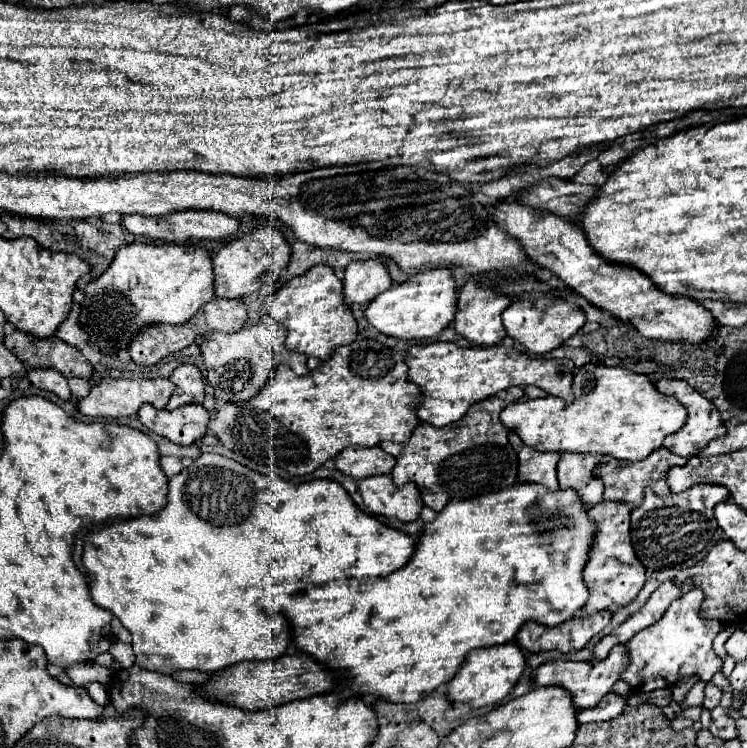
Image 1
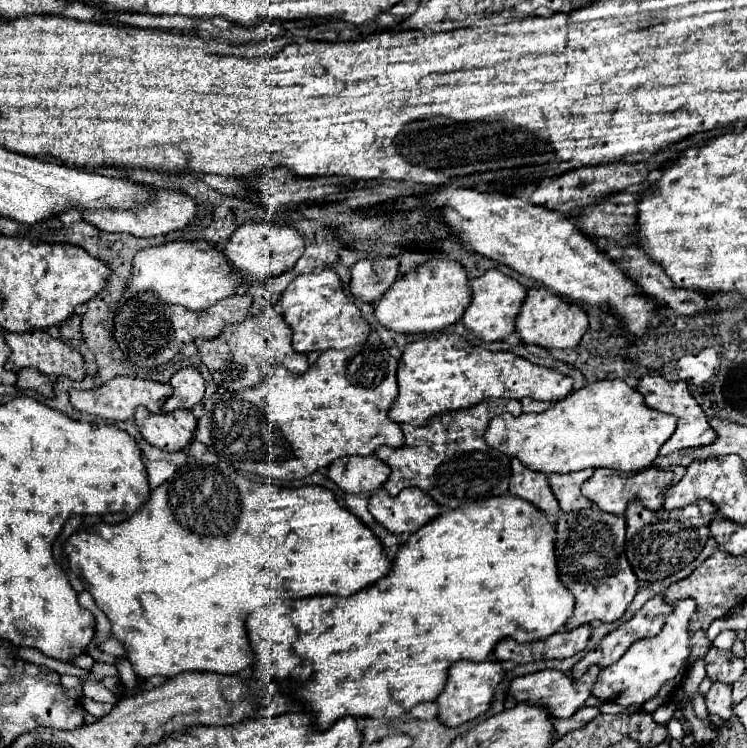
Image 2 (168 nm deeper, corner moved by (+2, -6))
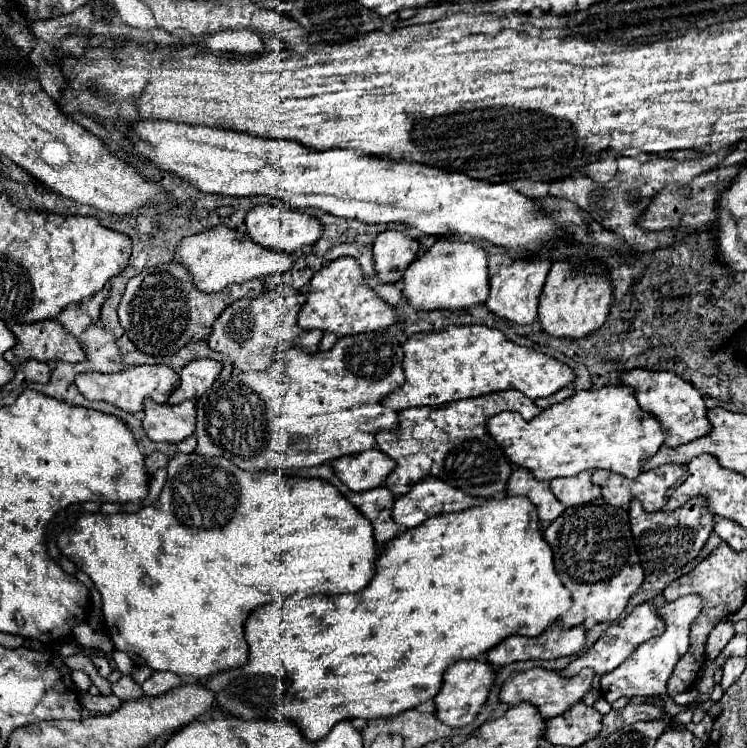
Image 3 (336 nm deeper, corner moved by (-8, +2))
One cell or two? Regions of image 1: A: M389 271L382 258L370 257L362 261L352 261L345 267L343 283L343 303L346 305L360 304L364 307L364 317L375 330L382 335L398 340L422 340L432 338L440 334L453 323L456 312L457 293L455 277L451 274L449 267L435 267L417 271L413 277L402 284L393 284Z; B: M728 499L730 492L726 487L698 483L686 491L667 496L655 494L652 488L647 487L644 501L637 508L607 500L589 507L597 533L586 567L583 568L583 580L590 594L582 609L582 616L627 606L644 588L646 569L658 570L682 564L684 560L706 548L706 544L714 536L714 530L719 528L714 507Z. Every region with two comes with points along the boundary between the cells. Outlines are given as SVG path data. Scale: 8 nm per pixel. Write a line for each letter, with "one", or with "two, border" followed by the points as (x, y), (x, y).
A: two, border (393, 284), (378, 295), (364, 308)
B: two, border (632, 508), (630, 510), (629, 526), (631, 546), (637, 559), (646, 568)

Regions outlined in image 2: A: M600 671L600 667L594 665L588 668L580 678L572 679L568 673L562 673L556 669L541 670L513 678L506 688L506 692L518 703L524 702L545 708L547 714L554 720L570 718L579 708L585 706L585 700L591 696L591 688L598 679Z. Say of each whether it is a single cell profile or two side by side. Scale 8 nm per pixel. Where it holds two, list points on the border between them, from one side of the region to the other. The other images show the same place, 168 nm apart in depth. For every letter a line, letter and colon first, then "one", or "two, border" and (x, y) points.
A: one

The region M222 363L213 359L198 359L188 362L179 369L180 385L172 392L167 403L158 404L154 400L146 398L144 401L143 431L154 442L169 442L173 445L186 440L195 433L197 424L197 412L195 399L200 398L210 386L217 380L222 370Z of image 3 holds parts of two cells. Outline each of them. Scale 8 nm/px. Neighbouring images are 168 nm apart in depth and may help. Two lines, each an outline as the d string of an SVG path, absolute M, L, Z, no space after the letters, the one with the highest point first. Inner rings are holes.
M198 359L179 369L180 385L168 398L168 404L180 404L185 400L200 398L217 380L222 363L213 359Z
M146 398L143 413L143 431L154 442L169 442L175 446L195 433L195 399L171 405Z

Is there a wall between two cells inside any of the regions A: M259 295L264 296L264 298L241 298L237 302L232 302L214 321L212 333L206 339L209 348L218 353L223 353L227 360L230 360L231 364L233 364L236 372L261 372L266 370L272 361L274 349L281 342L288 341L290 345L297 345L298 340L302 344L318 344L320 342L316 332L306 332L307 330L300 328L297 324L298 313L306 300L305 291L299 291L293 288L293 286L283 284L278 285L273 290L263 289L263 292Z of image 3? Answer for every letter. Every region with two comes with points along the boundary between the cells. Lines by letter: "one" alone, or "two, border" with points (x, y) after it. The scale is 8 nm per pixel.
A: one

